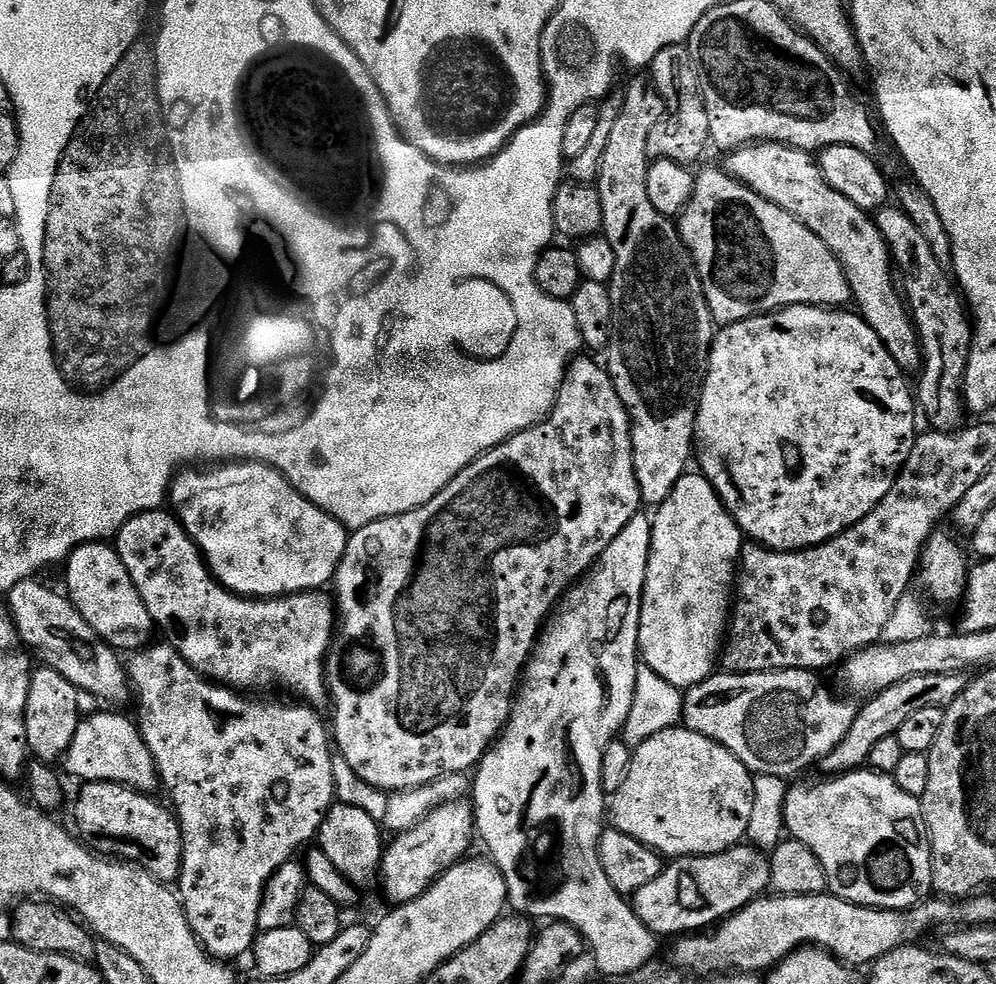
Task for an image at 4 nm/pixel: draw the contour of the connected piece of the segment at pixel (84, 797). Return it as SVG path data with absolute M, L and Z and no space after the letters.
M94 780L81 788L84 789L76 796L75 831L97 853L137 864L161 882L172 882L179 877L180 824L167 807L164 809L158 801L152 800L156 798L149 793L138 792L124 784Z

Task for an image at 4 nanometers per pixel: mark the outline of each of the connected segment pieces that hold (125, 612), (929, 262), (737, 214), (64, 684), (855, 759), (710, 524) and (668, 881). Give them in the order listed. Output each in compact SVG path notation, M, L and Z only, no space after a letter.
M111 543L79 544L68 553L63 568L66 596L98 638L116 650L131 649L149 639L147 636L154 632L152 619L130 574L126 574L126 566L122 566L122 558L118 558Z
M885 206L875 213L874 219L878 230L884 235L884 241L888 243L895 271L902 277L904 302L912 314L920 339L922 367L918 373L919 407L927 412L929 425L935 431L954 432L965 423L966 409L960 391L964 367L972 349L973 321L949 269L934 258L930 242L922 238L918 226L910 222L908 213L899 206Z
M723 167L708 168L696 176L690 202L678 217L678 227L684 245L692 252L692 261L700 275L713 325L737 324L752 316L762 316L795 304L839 309L852 300L846 274L822 238L815 236L798 218L728 175Z
M40 666L33 671L26 694L26 742L29 753L39 763L55 765L70 746L82 719L80 698L78 689L56 670Z
M918 674L914 678L906 678L906 682L894 682L894 686L875 693L869 699L872 701L857 711L844 740L825 754L819 761L818 768L824 774L839 774L867 765L870 750L874 750L874 742L896 735L898 726L902 726L906 714L910 714L913 708L944 708L962 692L965 683L965 677L960 674Z
M686 474L676 483L674 490L655 509L652 516L652 545L646 566L644 597L640 607L640 643L638 645L639 655L646 667L654 670L654 674L666 678L666 682L670 682L670 686L681 690L687 690L700 684L707 676L713 675L714 669L717 667L718 657L721 655L722 645L726 639L726 629L730 624L730 609L734 603L734 585L738 579L738 561L746 543L744 533L741 532L732 515L726 510L726 506L721 502L720 496L714 490L711 482L702 474L692 475Z
M737 846L735 848L727 848L718 854L710 854L709 856L677 856L665 867L664 871L658 874L658 878L654 878L654 882L646 882L646 886L642 886L634 894L634 907L636 916L643 924L645 924L652 933L657 937L672 936L671 938L679 938L685 934L696 934L701 930L711 929L713 926L726 919L727 916L734 915L739 908L745 908L751 900L757 899L768 888L768 862L767 859L757 849L751 846Z

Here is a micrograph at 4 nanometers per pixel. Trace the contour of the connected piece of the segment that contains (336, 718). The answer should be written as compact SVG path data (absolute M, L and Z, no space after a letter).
M588 354L577 356L566 370L562 386L556 395L556 405L539 424L536 424L533 428L522 430L505 440L501 440L498 446L494 446L490 451L482 453L477 460L470 462L470 466L462 469L439 494L434 498L430 498L430 502L426 502L414 510L403 512L397 516L371 520L366 526L355 529L349 535L344 557L340 559L340 565L334 577L334 589L336 588L334 600L338 605L338 623L335 625L334 635L331 637L330 647L324 662L324 679L328 686L330 705L332 704L330 736L334 741L335 751L350 764L354 773L358 774L358 777L362 778L362 781L369 783L370 786L380 788L381 791L389 794L391 792L422 787L424 784L437 780L441 776L448 776L452 773L467 773L469 770L475 769L485 752L492 747L496 737L504 731L504 726L508 722L508 716L512 713L514 697L522 679L524 666L528 662L528 657L532 655L532 649L536 647L537 639L542 631L542 625L547 621L550 613L555 609L564 593L595 564L596 559L606 550L606 546L610 546L610 542L614 542L614 538L618 538L618 534L622 534L626 522L630 522L630 518L634 518L641 511L642 501L640 499L640 491L638 490L638 478L634 470L634 458L632 457L632 420L628 417L628 411L622 402L622 398L618 398L618 390L614 386L612 375L608 373L607 367L601 361L599 364L596 360L599 359L593 358Z

